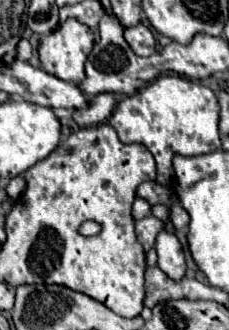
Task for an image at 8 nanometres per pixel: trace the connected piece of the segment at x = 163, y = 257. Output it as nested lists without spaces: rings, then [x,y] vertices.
[[[160,232],[156,238],[158,252],[158,268],[162,268],[172,280],[180,280],[186,272],[186,260],[180,240],[174,232]]]

